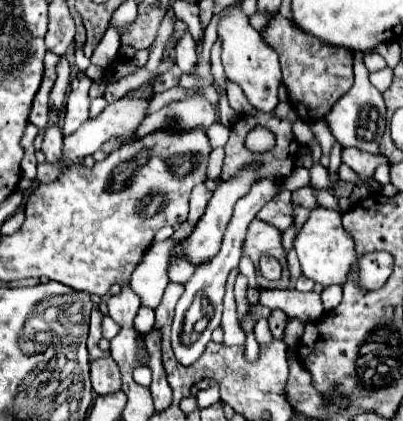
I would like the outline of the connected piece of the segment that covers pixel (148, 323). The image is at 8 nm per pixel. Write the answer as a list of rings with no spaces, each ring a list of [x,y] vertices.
[[[141,306],[134,319],[134,327],[136,327],[136,330],[141,334],[146,334],[152,329],[154,322],[154,310]]]

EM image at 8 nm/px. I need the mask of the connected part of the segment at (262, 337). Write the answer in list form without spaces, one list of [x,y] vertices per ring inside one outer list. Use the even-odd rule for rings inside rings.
[[[260,319],[260,321],[256,323],[256,327],[254,327],[254,335],[256,335],[258,345],[262,345],[262,347],[266,347],[268,343],[272,343],[272,341],[274,341],[272,331],[270,331],[270,327],[268,327],[268,321],[266,321],[266,319]]]

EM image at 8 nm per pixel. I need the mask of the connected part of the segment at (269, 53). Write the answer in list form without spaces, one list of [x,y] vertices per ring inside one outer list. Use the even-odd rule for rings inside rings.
[[[238,9],[230,11],[220,21],[218,37],[222,39],[222,65],[224,65],[226,77],[232,83],[242,87],[244,95],[258,111],[270,113],[280,101],[278,99],[278,87],[282,81],[282,71],[280,71],[278,53],[262,41],[260,33],[248,23],[248,17],[244,13],[240,13]]]

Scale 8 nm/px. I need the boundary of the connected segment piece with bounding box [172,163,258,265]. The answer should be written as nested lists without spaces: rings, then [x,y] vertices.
[[[250,163],[246,165],[246,169],[240,169],[240,173],[236,177],[230,177],[226,181],[216,181],[216,189],[212,193],[212,199],[208,201],[206,205],[206,211],[204,215],[200,217],[198,225],[194,227],[192,235],[182,243],[182,245],[176,245],[172,249],[172,253],[182,253],[188,261],[192,261],[194,265],[202,263],[202,261],[210,261],[218,251],[220,251],[220,245],[222,245],[222,237],[224,237],[224,231],[228,227],[228,221],[232,217],[232,205],[236,205],[236,201],[240,197],[244,197],[244,193],[248,193],[248,189],[254,185],[256,181],[256,169],[258,169],[258,163]]]

